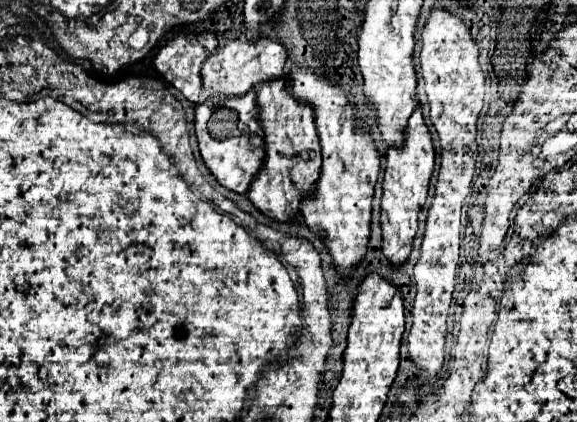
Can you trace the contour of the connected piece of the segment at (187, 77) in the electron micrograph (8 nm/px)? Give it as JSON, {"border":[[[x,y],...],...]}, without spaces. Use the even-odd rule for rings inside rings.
{"border":[[[186,33],[186,35],[176,35],[172,41],[168,41],[156,55],[154,65],[156,71],[170,83],[174,85],[190,103],[198,103],[200,91],[202,91],[202,77],[200,77],[200,67],[202,61],[206,61],[208,53],[218,47],[216,35],[214,33]]]}

